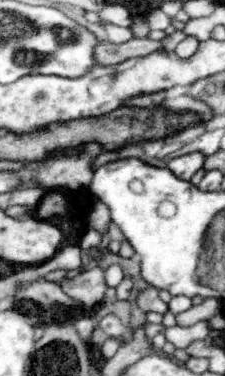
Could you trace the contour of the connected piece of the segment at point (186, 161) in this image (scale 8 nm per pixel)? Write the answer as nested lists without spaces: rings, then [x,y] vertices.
[[[191,152],[191,154],[185,154],[185,156],[179,156],[179,158],[171,158],[167,162],[167,168],[181,180],[191,180],[193,174],[203,166],[205,162],[205,156],[201,152]]]

